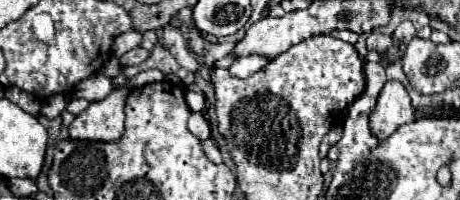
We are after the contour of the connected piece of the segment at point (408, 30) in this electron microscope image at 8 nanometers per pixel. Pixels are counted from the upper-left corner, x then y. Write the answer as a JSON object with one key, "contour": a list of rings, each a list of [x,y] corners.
{"contour":[[[401,21],[393,35],[395,35],[401,43],[409,43],[409,41],[415,37],[415,33],[417,33],[417,31],[415,31],[415,27],[413,27],[411,21]]]}

